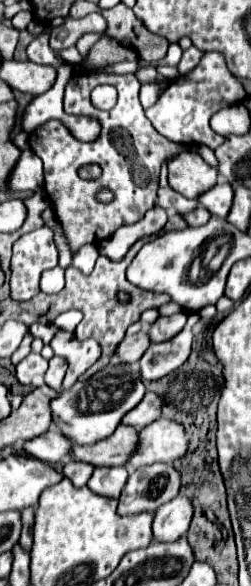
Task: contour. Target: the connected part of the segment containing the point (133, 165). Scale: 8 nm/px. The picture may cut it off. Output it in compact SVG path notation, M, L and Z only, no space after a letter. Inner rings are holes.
M76 71L66 85L64 111L70 115L88 115L98 119L102 123L100 139L94 143L82 143L74 139L58 119L46 121L28 137L32 151L44 161L44 189L74 251L84 243L100 243L108 239L122 225L140 221L144 213L156 205L158 175L162 163L186 149L184 143L174 143L152 127L138 101L138 91L140 83L134 75L100 75ZM100 83L108 83L118 89L118 103L112 111L100 111L90 101L90 91ZM90 163L98 163L102 167L102 177L96 181L84 181L78 175L78 169ZM102 189L114 193L110 203L96 199L96 193Z

